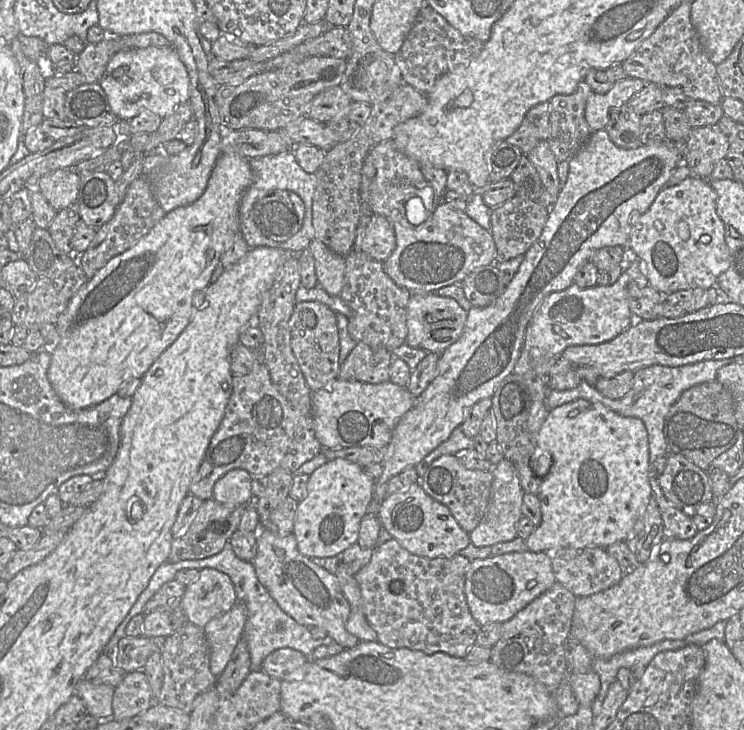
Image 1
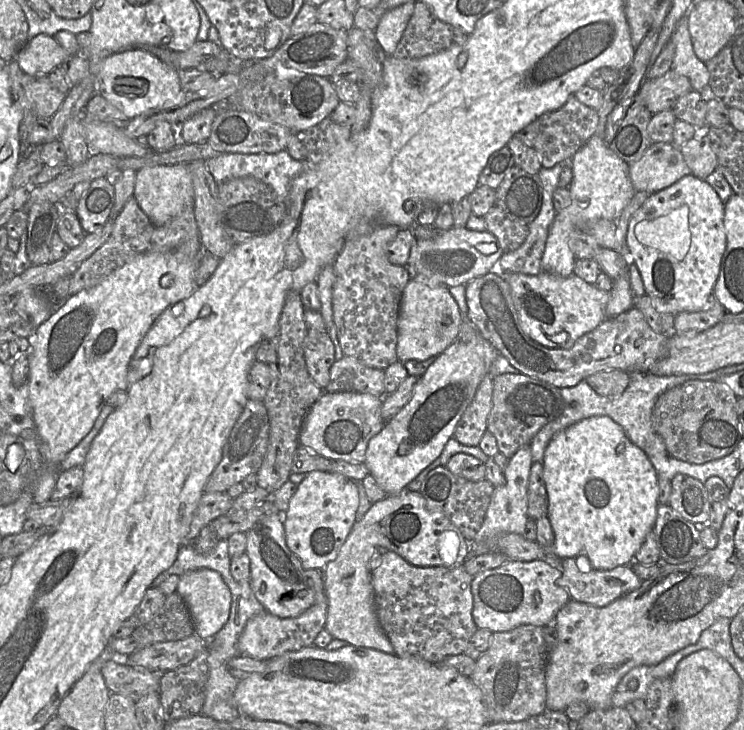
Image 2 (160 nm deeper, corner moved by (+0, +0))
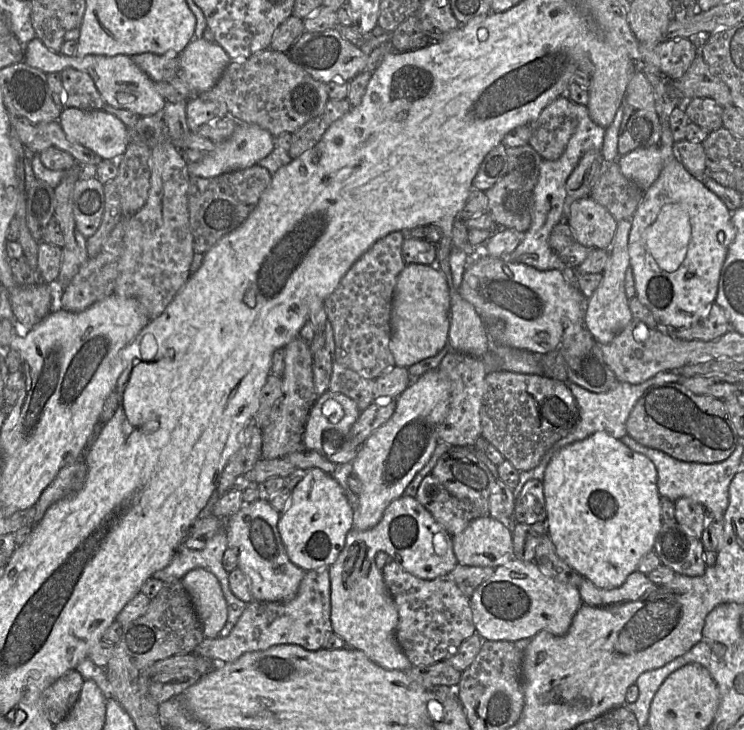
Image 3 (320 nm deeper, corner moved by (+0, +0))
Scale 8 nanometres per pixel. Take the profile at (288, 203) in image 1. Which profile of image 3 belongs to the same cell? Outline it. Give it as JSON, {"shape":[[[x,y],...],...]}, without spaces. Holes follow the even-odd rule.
{"shape":[[[258,164],[212,178],[190,177],[188,209],[194,252],[205,254],[222,237],[240,227],[257,206],[271,180],[269,171]]]}

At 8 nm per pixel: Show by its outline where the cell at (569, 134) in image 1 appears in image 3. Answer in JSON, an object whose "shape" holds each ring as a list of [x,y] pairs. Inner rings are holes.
{"shape":[[[564,94],[549,103],[539,116],[528,124],[531,130],[528,143],[543,159],[556,160],[564,152],[577,124],[576,116],[572,111],[573,103]]]}

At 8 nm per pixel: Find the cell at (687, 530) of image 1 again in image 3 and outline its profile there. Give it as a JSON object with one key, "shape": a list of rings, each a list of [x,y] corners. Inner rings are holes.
{"shape":[[[676,520],[662,522],[653,550],[661,564],[676,574],[696,577],[705,572],[701,540],[689,535]]]}

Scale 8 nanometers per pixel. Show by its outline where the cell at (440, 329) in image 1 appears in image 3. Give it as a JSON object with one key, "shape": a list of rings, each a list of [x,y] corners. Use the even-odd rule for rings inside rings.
{"shape":[[[409,264],[399,274],[393,292],[389,349],[394,366],[408,368],[437,355],[448,343],[450,292],[443,273],[432,265]]]}

